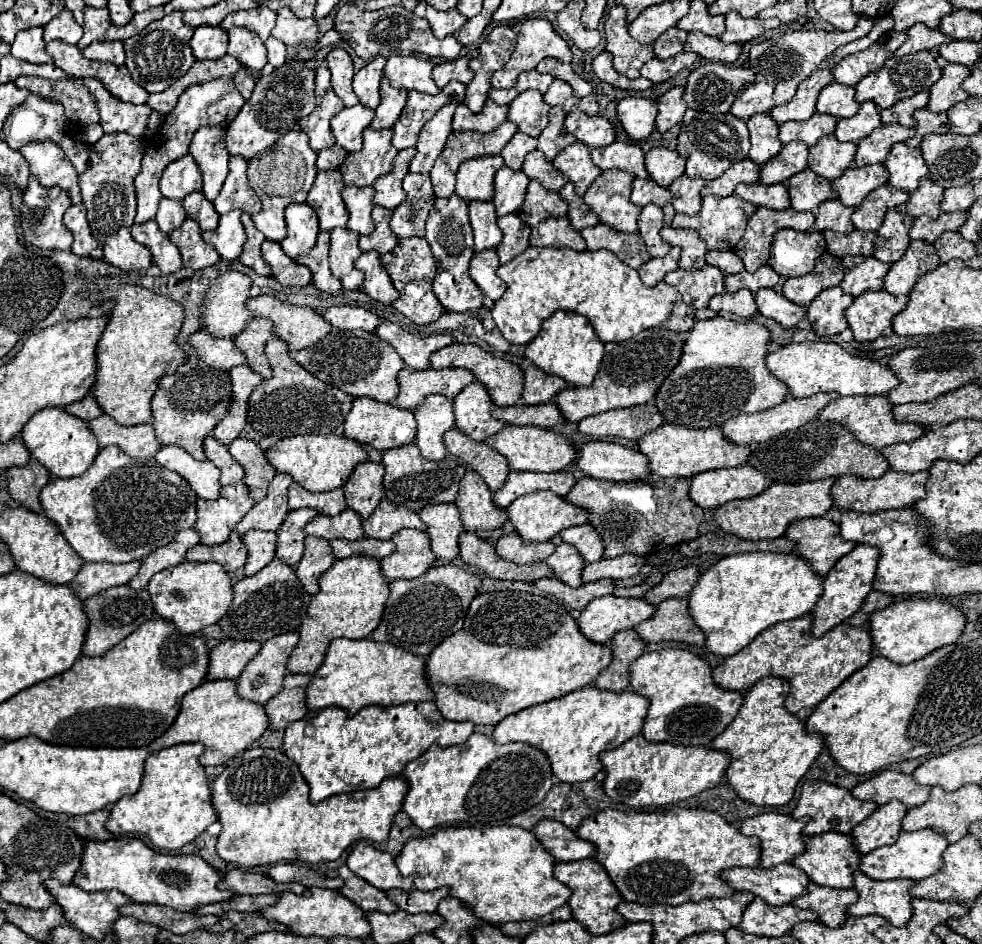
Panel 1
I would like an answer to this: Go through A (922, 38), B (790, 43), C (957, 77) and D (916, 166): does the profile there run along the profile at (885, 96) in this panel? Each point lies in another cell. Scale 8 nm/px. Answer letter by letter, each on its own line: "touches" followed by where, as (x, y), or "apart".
A: touches (913, 53)
B: apart
C: touches (936, 80)
D: apart

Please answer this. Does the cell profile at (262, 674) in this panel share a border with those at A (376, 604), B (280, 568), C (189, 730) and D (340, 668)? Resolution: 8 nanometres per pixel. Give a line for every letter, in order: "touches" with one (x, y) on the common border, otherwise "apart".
A: touches (292, 650)
B: touches (280, 634)
C: touches (246, 698)
D: apart

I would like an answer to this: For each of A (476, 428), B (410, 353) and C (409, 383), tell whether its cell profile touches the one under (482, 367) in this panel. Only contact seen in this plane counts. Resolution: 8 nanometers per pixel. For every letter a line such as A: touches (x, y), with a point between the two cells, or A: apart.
A: touches (487, 390)
B: touches (438, 350)
C: touches (458, 367)

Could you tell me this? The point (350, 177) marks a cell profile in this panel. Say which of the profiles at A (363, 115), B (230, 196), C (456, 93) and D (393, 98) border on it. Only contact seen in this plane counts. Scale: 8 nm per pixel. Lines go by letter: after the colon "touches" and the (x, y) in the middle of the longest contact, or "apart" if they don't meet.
A: touches (362, 142)
B: apart
C: touches (392, 142)
D: touches (380, 128)

